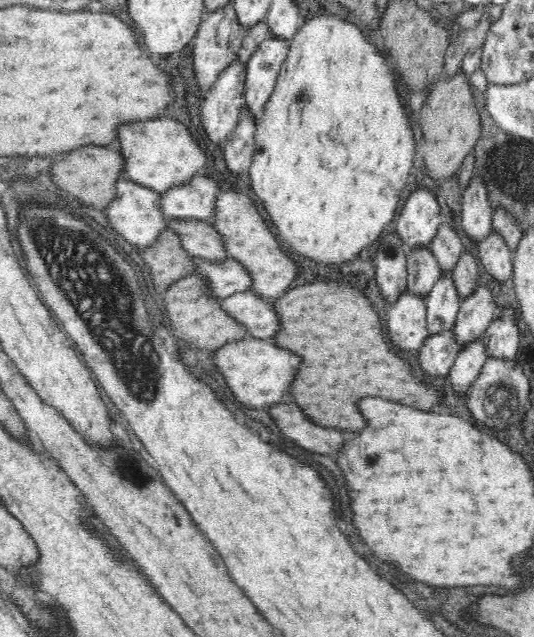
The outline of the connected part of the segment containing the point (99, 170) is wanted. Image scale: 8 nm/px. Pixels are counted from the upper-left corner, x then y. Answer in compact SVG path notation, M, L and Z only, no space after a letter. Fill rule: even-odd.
M108 143L104 146L85 144L85 146L55 156L55 162L51 166L51 176L57 186L55 189L58 192L59 190L65 192L73 200L79 200L81 204L89 208L103 210L115 194L113 182L117 182L120 177L119 172L123 168L123 157L118 150L117 143Z

